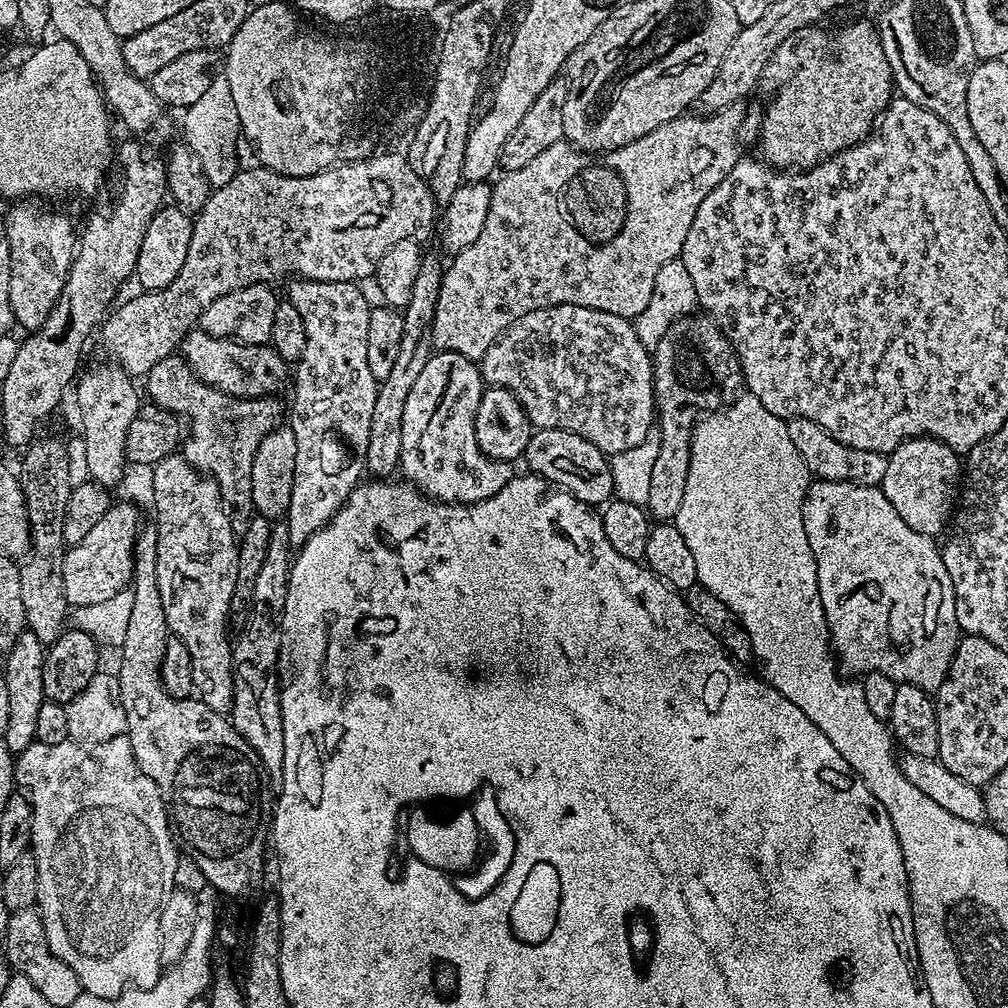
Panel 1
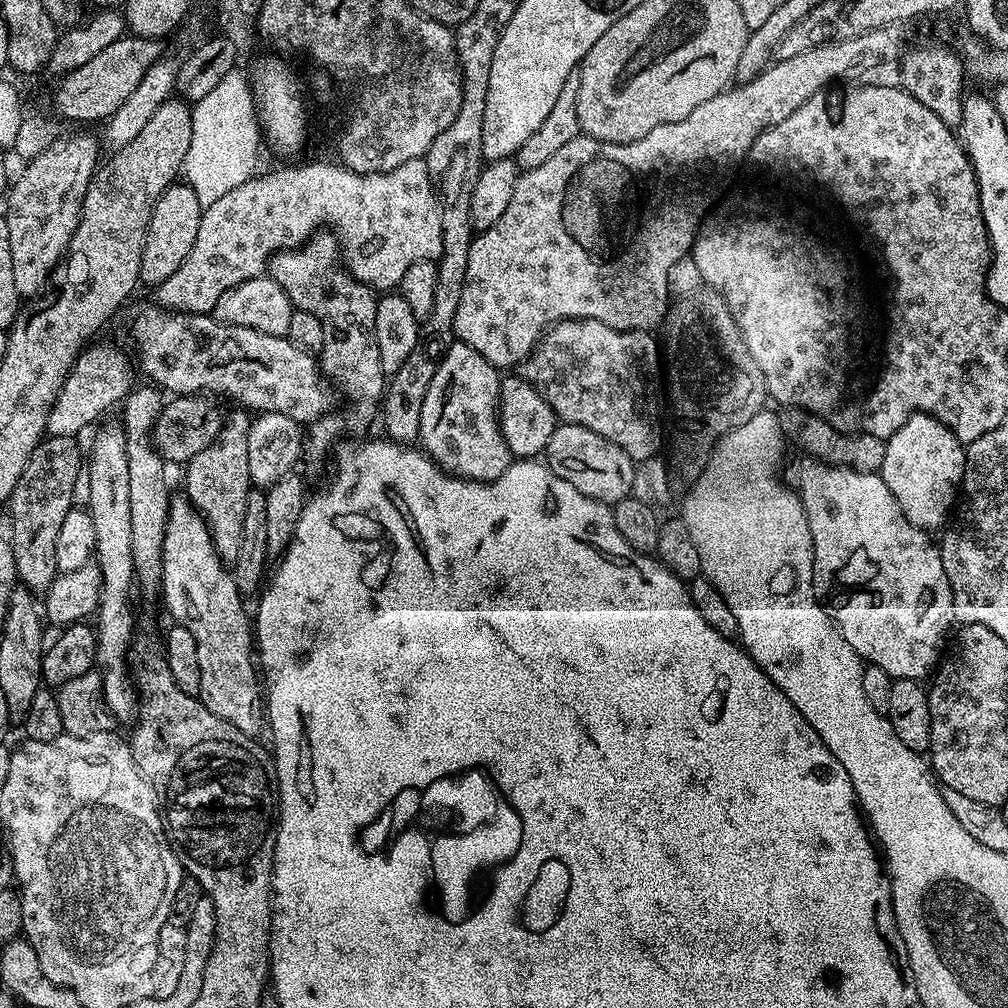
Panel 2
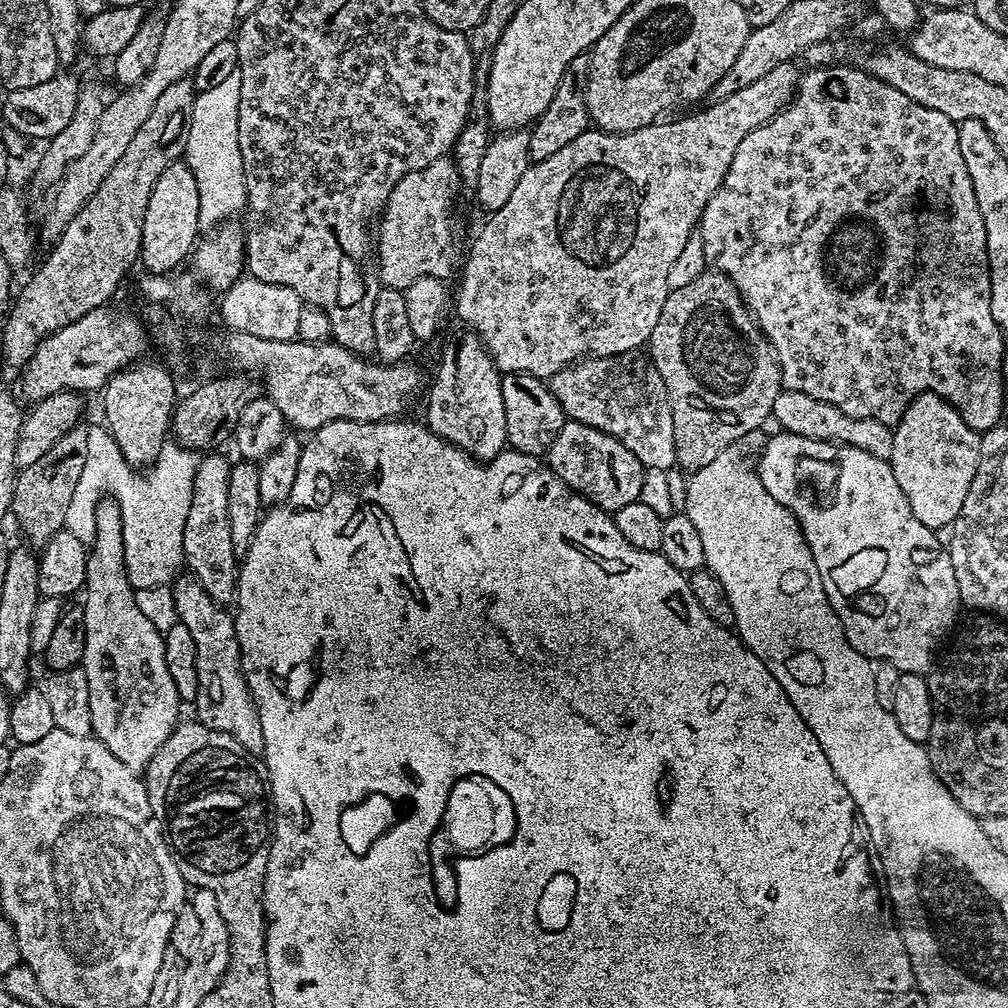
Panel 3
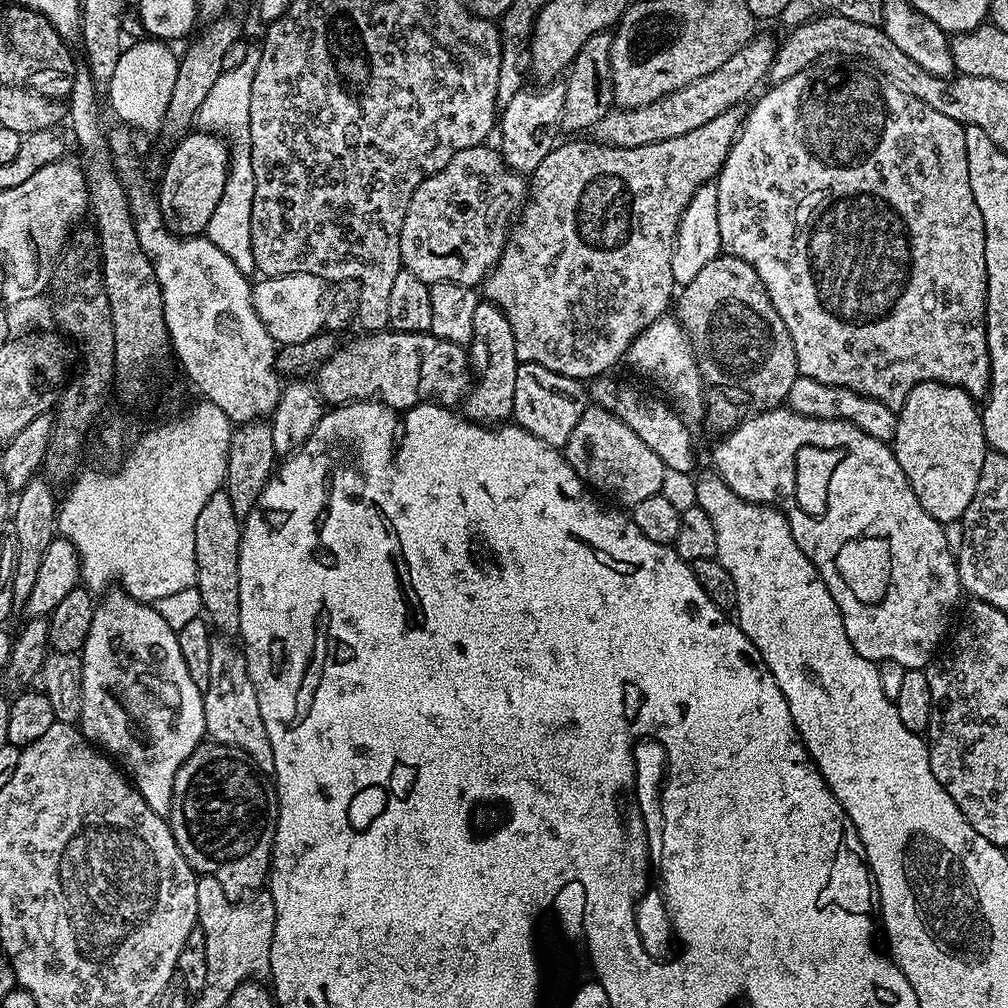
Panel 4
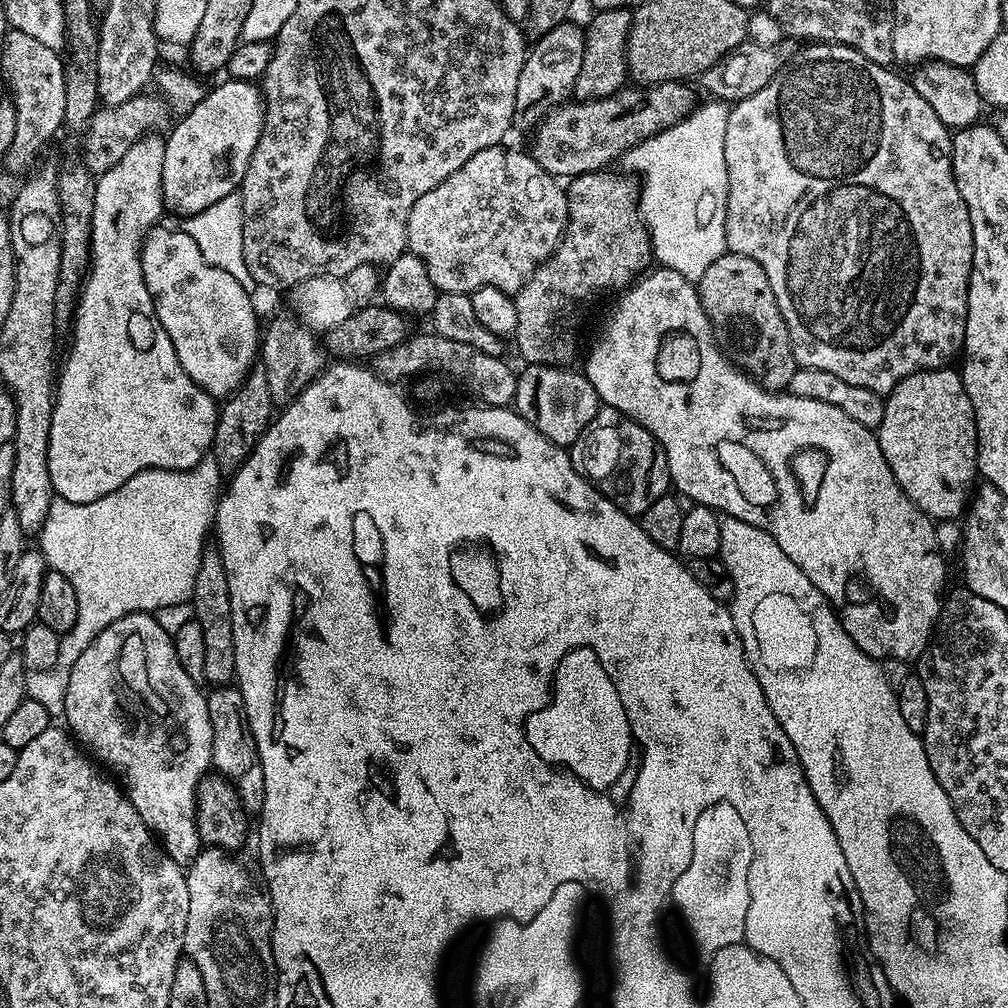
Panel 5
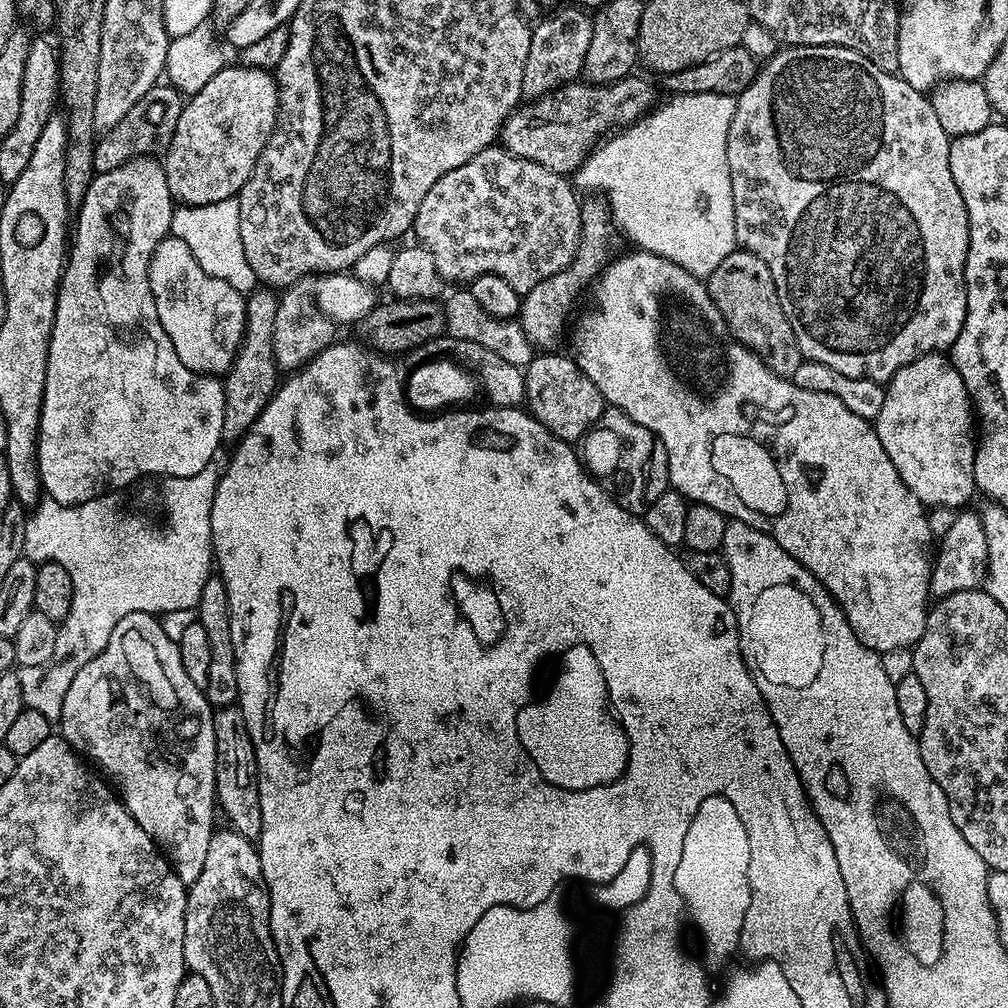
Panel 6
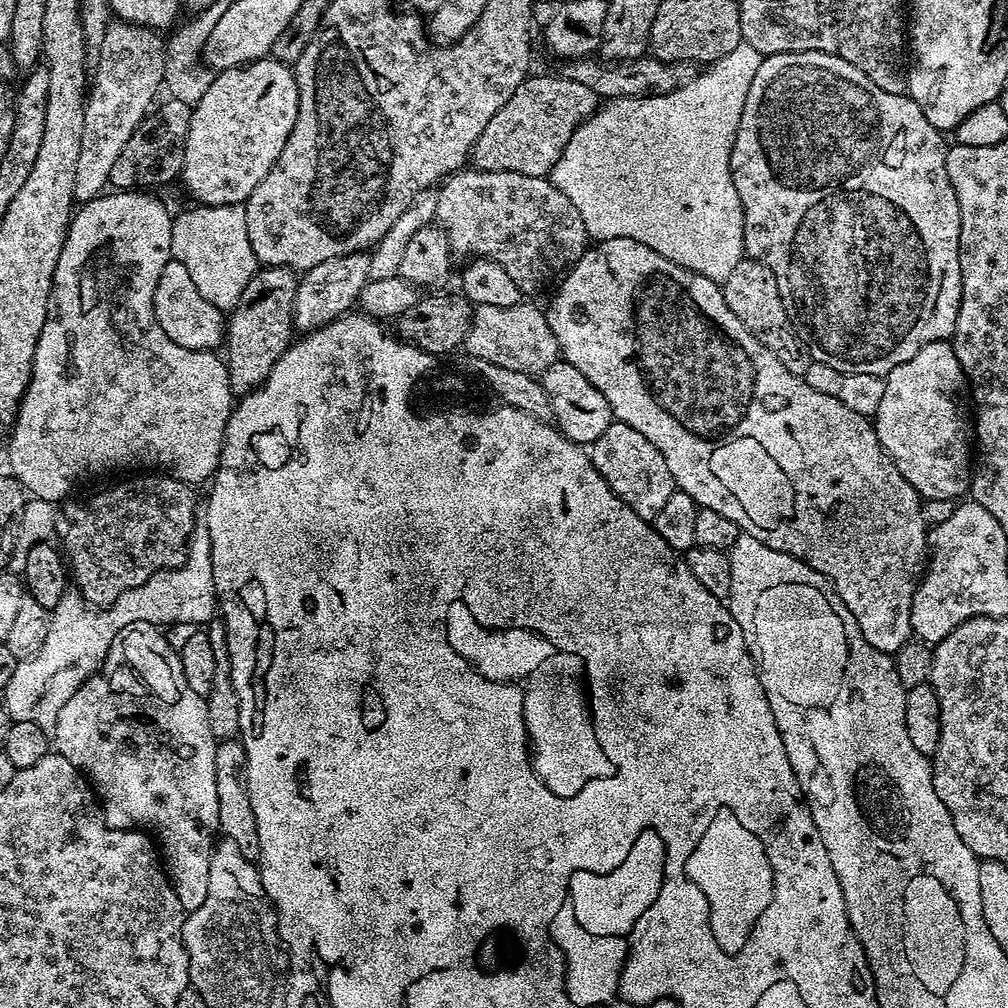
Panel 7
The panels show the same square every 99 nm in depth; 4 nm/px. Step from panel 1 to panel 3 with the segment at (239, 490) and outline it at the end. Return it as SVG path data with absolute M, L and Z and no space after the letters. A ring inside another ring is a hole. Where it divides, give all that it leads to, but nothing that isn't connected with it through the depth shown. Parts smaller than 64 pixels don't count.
M205 455L199 461L194 480L194 494L190 502L190 514L186 518L184 527L184 558L188 566L192 566L191 572L195 579L200 581L202 587L216 599L217 604L228 606L238 596L238 553L234 546L234 538L230 530L230 514L228 513L228 499L230 498L230 478L232 464L224 456Z

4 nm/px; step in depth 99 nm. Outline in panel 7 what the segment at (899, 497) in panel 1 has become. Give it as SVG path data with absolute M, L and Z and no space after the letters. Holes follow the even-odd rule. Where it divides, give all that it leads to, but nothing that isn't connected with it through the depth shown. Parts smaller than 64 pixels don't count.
M947 340L930 342L906 362L894 366L884 377L884 393L874 417L878 442L898 466L902 478L914 486L924 500L956 500L969 491L972 478L970 467L970 424L964 421L960 409L960 391L965 391L964 371Z

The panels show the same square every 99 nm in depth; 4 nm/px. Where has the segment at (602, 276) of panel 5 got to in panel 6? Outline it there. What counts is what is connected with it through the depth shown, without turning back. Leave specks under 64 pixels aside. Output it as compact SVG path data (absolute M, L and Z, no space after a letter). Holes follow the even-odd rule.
M585 203L580 210L580 245L576 251L576 257L572 264L564 272L554 274L549 280L543 280L534 286L534 290L523 293L520 306L518 323L522 330L530 338L533 349L556 350L560 339L565 339L564 323L573 315L572 303L580 291L587 289L595 281L596 277L604 271L613 255L612 243L618 237L618 229L613 221L611 211L607 203L600 204Z

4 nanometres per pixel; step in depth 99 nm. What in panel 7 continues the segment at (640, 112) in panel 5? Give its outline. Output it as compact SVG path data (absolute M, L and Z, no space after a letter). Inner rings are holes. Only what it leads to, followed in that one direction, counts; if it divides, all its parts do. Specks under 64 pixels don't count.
M529 75L510 94L510 102L486 122L486 130L478 134L478 142L472 147L471 159L475 167L491 172L518 172L531 176L548 176L558 158L566 150L570 138L584 121L594 115L598 97L590 86L556 76Z

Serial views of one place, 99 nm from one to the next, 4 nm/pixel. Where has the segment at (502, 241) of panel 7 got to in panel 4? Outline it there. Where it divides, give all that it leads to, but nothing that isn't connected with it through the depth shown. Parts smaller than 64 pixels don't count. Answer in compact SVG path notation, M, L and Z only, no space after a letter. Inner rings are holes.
M477 146L458 150L442 170L426 178L412 192L408 200L408 209L400 226L398 239L398 259L403 271L414 274L426 285L468 284L479 285L492 271L502 251L502 232L500 219L517 211L526 199L526 180L519 172L506 170L495 147Z

